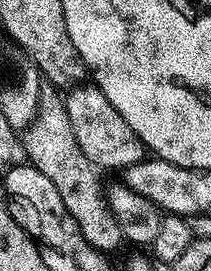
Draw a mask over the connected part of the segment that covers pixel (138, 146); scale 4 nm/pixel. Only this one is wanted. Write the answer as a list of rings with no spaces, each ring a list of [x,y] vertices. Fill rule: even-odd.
[[[85,83],[70,90],[65,99],[65,108],[69,123],[73,123],[73,131],[77,135],[81,151],[85,151],[86,157],[100,171],[122,171],[145,159],[145,146],[133,131],[133,127],[129,127],[129,123],[125,123],[121,115],[117,115],[113,103],[109,103],[109,99],[105,99],[105,95],[101,95],[101,91],[96,89],[94,84]]]

